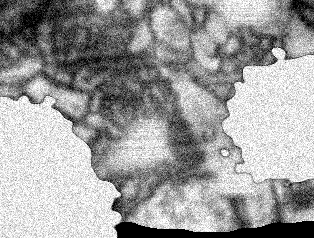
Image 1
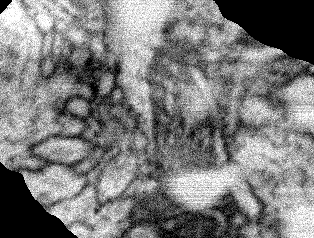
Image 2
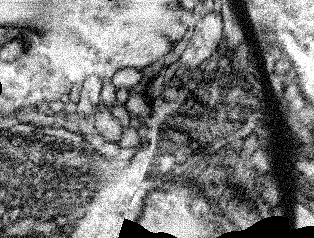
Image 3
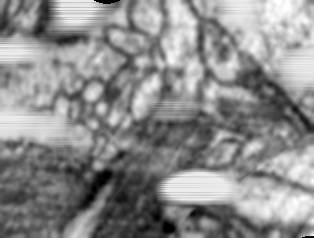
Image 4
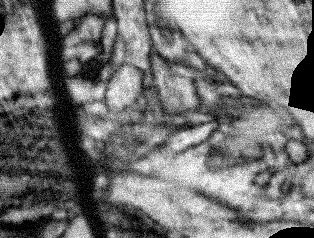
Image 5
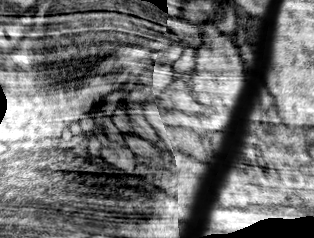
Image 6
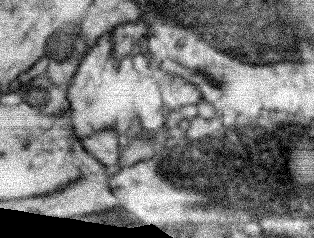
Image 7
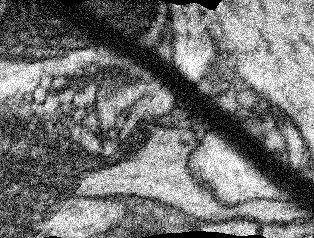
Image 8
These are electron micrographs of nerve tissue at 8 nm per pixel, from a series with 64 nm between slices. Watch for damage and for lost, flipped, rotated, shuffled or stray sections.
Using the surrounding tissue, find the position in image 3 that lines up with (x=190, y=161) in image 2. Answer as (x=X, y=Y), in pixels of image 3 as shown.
(x=238, y=99)

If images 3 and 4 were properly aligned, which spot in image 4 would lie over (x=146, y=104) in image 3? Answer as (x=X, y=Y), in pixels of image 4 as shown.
(x=115, y=114)

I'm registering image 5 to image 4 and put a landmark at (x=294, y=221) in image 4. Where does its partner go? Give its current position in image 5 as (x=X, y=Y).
(x=225, y=237)

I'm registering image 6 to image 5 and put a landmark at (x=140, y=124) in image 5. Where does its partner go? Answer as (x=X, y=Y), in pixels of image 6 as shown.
(x=179, y=109)

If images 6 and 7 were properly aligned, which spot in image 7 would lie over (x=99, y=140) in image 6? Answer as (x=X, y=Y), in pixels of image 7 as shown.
(x=223, y=108)

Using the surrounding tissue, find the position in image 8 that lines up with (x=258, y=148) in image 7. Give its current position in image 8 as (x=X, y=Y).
(x=27, y=146)

